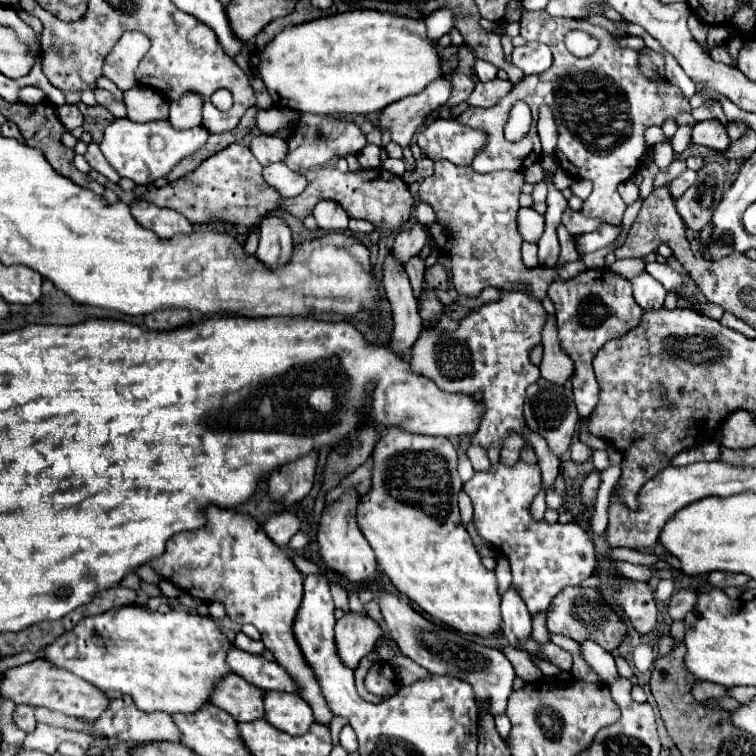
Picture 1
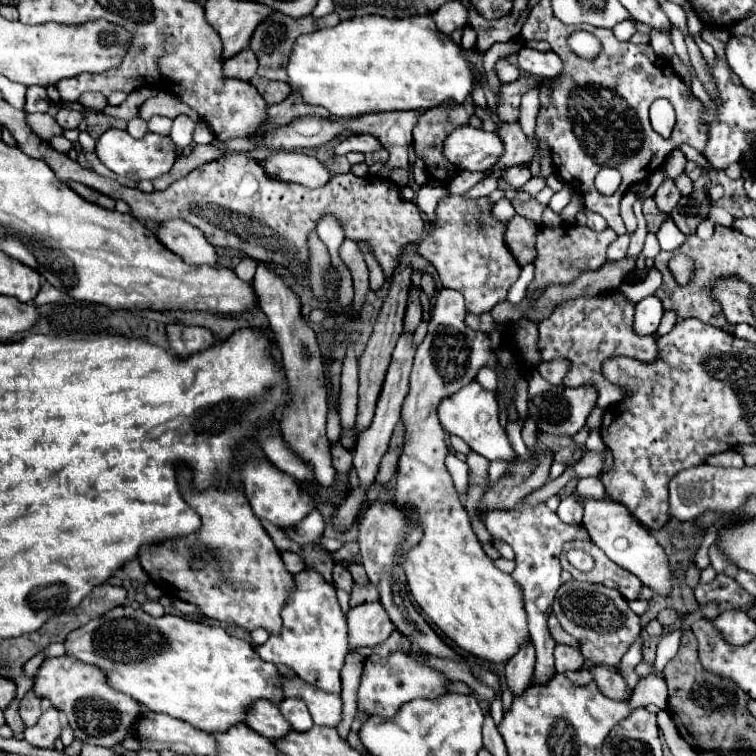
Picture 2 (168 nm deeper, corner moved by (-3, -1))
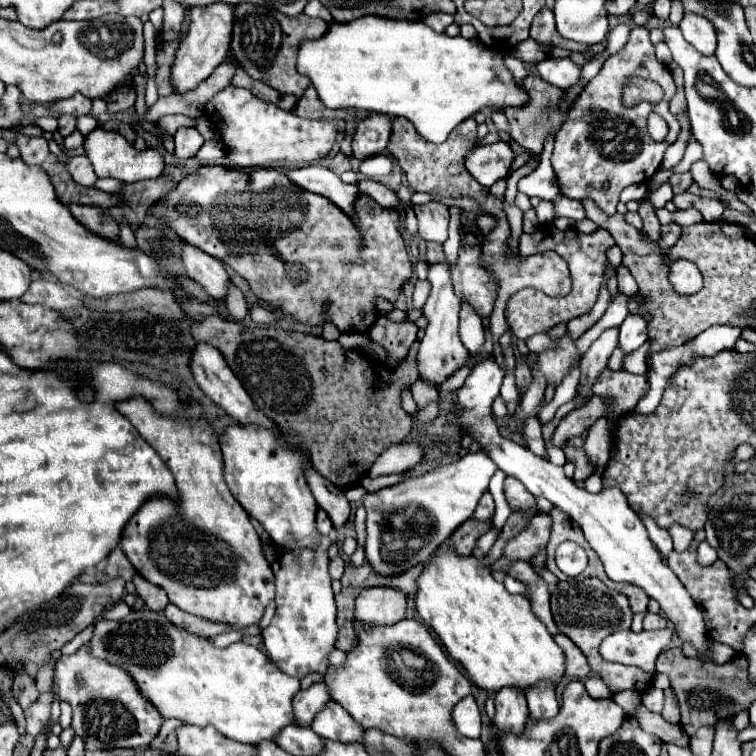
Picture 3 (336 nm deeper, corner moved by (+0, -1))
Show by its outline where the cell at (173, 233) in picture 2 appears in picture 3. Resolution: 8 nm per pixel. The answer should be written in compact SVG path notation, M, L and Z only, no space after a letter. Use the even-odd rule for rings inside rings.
M181 241L181 263L183 263L187 275L193 281L201 283L211 297L225 299L229 275L219 259L189 245L187 241Z

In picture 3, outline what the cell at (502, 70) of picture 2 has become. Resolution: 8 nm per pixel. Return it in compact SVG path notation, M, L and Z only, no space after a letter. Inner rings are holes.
M505 55L503 57L503 63L505 63L505 67L511 71L511 75L513 75L513 79L517 81L517 83L521 83L525 77L527 77L527 71L525 71L525 65L519 61L519 59L515 59L513 55Z

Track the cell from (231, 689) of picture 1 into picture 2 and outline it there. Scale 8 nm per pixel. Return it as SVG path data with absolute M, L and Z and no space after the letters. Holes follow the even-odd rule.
M256 701L256 707L252 713L248 713L248 727L252 727L256 733L264 735L266 739L282 739L292 727L280 713L280 709L268 701Z

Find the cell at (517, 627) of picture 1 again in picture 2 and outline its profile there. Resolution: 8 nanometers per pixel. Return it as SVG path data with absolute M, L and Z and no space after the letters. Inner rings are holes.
M534 645L522 647L512 661L506 663L506 687L512 691L514 697L522 695L532 683L532 669L534 669Z

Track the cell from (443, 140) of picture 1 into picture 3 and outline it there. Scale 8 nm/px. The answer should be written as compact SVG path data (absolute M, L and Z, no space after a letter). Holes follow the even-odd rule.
M503 141L489 145L475 143L473 149L469 149L469 153L465 155L465 167L481 185L491 187L495 181L509 173L513 159L513 149Z

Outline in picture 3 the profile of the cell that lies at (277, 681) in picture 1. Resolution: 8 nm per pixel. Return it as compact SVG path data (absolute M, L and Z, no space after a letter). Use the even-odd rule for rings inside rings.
M333 699L329 701L329 705L325 705L325 709L321 709L321 713L317 713L311 729L319 737L333 739L333 741L343 741L343 743L351 743L351 741L359 743L361 737L363 737L363 729Z

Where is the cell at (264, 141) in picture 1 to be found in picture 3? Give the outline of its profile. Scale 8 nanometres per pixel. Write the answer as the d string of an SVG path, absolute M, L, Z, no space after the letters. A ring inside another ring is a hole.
M307 165L301 169L287 169L285 175L301 189L319 193L323 197L329 197L335 205L339 205L345 213L353 211L353 201L359 193L357 185L343 183L331 169L319 167L319 165Z

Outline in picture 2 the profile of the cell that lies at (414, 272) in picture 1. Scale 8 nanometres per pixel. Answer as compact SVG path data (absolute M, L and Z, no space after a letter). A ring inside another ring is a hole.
M412 287L406 303L406 313L404 313L404 333L414 333L420 321L422 321L422 305L418 299L418 289Z

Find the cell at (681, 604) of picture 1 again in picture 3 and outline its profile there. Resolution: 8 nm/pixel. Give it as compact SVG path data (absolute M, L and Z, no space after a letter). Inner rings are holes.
M647 613L645 619L643 619L643 629L661 629L661 627L667 627L667 619L661 617L661 615L653 615L653 613Z

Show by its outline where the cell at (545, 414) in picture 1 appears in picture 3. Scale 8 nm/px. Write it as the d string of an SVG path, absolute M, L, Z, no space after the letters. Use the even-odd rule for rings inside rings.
M607 329L601 333L601 337L589 347L589 351L583 355L579 369L581 369L581 379L579 379L579 389L577 389L577 397L585 397L585 401L591 399L593 395L593 385L597 381L597 377L601 375L601 371L607 367L607 359L613 353L613 349L617 347L617 337L619 337L619 329Z

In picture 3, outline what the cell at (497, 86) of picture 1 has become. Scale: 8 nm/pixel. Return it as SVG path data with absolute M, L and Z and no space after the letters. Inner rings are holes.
M527 75L521 81L521 87L525 89L525 93L529 93L529 101L521 109L505 109L505 115L507 115L507 121L509 121L509 135L511 135L513 141L517 141L521 147L529 149L531 153L541 153L545 135L551 129L557 131L561 127L561 123L567 119L567 115L557 111L557 103L563 97L563 91L549 85L547 81L543 81L537 75Z

